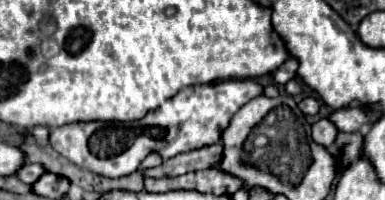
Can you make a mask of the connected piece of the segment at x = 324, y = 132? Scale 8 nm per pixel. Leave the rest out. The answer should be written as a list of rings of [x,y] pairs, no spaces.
[[[320,119],[320,121],[316,121],[316,123],[312,125],[312,139],[314,139],[318,145],[326,147],[326,149],[330,149],[330,147],[334,145],[336,135],[338,135],[338,131],[336,131],[336,127],[334,127],[328,119]]]

